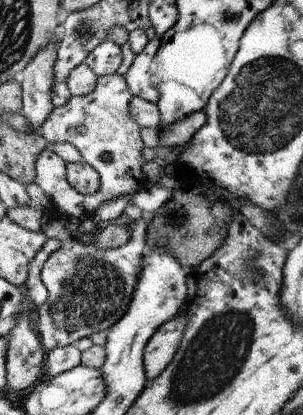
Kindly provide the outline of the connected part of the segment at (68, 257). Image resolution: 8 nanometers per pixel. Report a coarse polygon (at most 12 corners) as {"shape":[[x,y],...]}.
{"shape":[[144,213],[115,249],[63,240],[36,311],[43,348],[127,314],[143,272]]}

